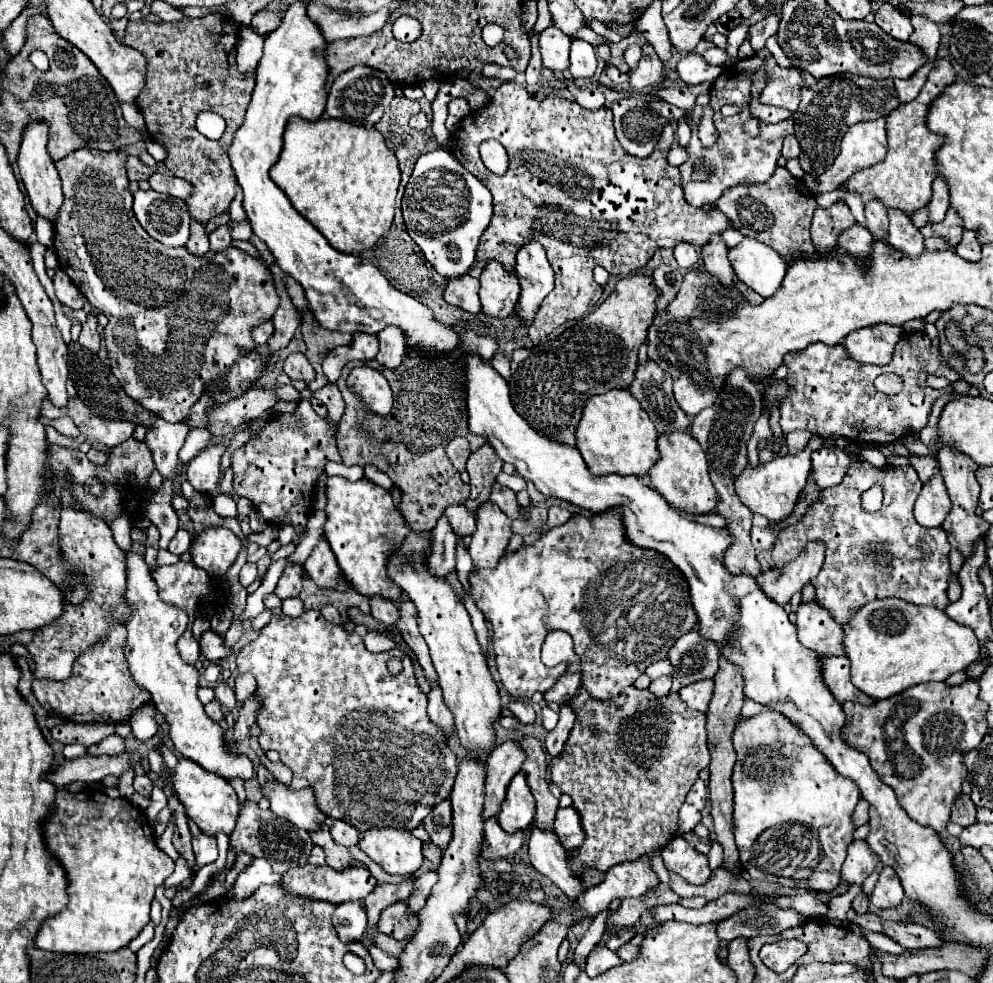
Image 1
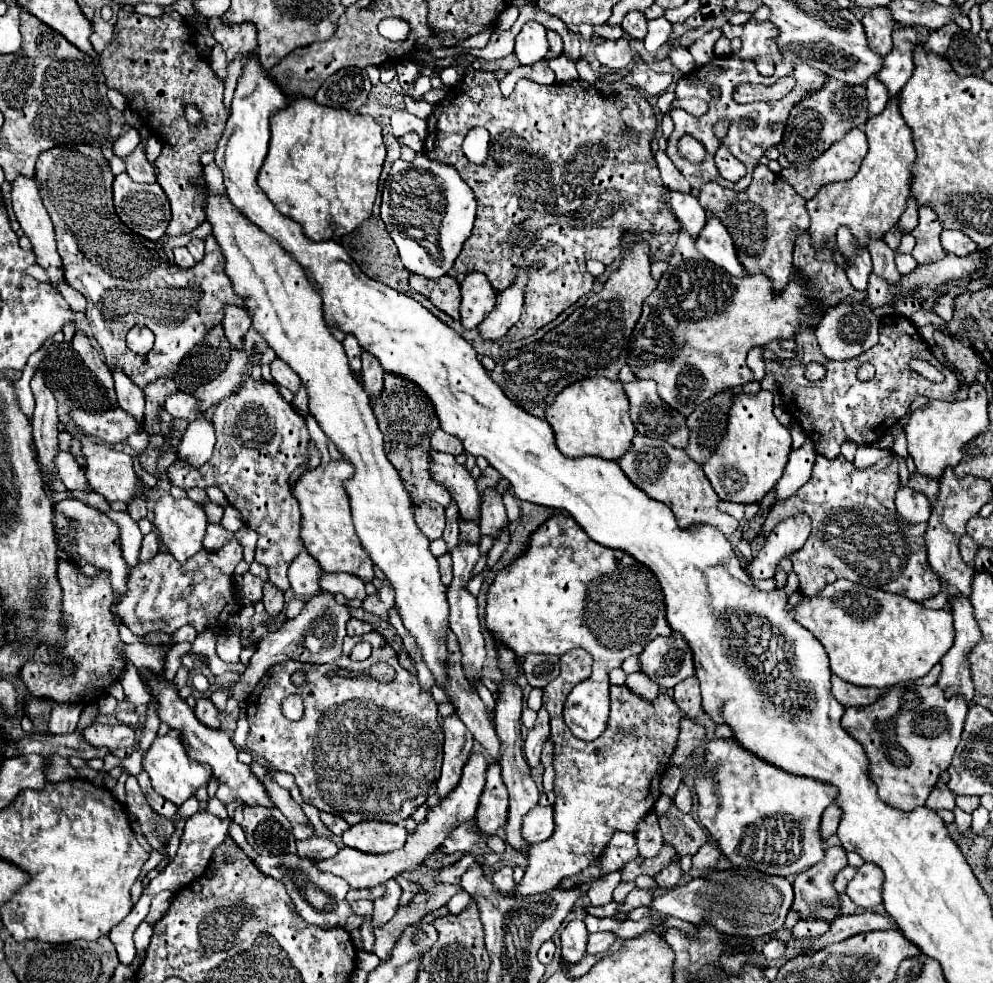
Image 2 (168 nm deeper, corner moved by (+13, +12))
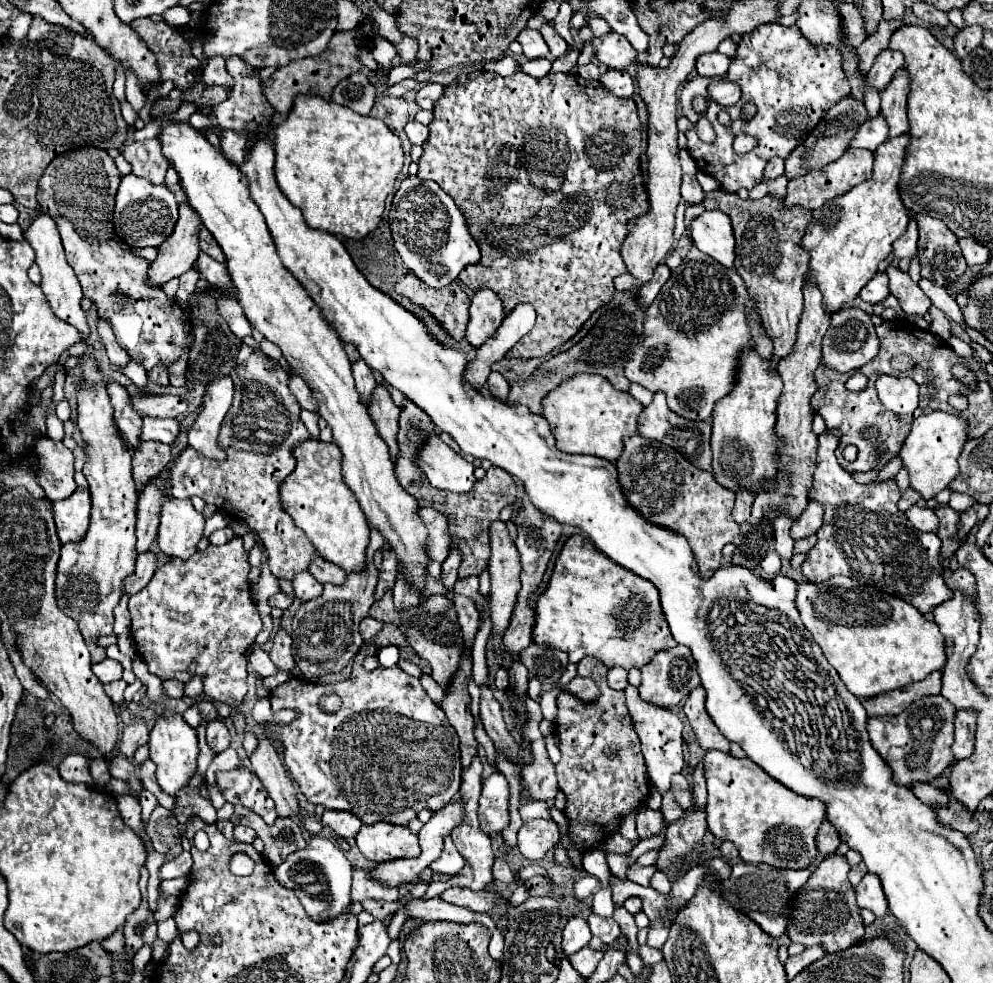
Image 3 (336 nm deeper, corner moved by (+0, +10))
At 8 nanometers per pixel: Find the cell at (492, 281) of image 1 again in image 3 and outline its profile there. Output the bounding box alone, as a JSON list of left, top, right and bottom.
[466,287,506,347]

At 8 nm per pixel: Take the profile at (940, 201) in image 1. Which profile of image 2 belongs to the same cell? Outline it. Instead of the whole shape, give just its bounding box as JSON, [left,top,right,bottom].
[899,201,919,235]

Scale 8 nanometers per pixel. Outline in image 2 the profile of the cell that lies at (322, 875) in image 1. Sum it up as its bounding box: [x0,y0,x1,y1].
[317,753,487,889]

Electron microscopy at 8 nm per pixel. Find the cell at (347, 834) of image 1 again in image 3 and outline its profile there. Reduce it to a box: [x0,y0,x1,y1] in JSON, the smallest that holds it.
[322,811,362,839]

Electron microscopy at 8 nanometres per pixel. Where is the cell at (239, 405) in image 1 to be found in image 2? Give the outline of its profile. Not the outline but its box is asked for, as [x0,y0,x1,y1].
[165,393,199,421]

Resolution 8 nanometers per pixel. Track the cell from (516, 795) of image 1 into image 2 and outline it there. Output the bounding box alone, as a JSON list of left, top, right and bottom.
[477,763,507,835]

